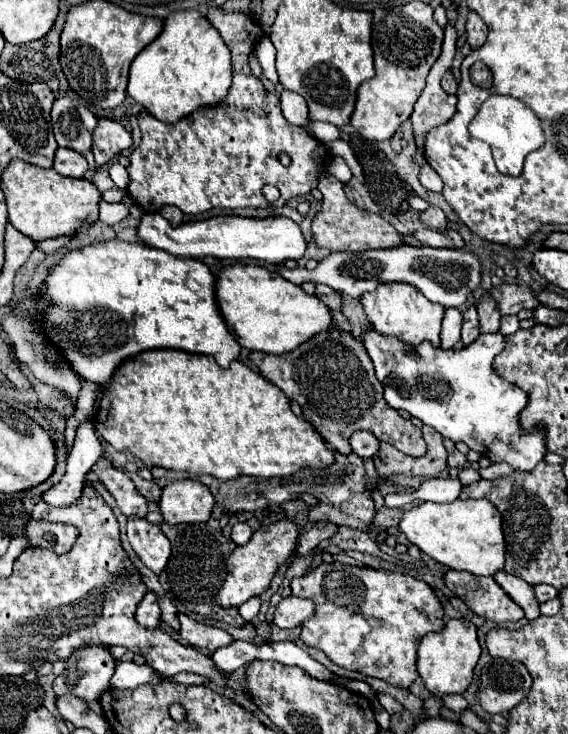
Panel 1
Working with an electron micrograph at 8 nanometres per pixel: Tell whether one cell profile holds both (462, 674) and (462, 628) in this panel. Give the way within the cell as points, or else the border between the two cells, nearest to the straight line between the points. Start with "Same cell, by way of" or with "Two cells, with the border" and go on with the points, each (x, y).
Same cell, by way of (451, 651)

